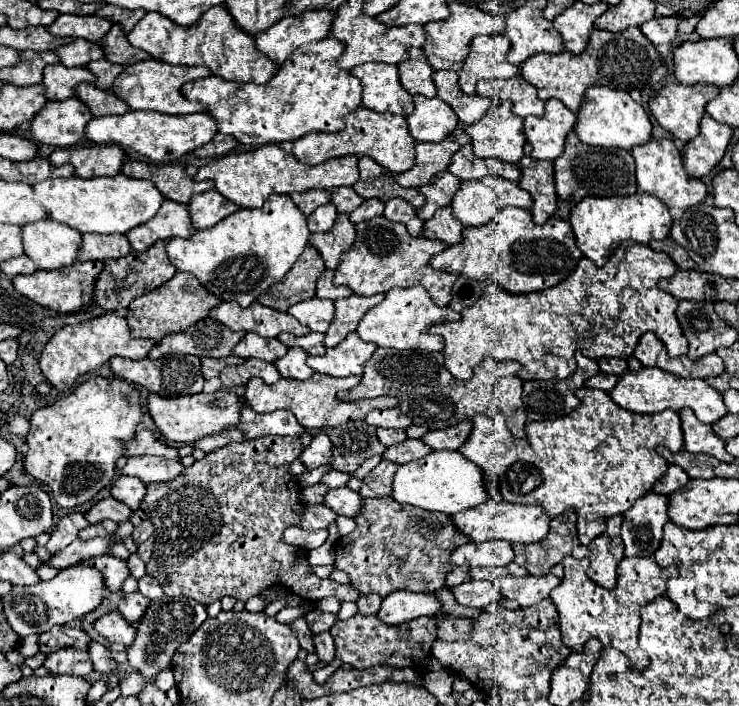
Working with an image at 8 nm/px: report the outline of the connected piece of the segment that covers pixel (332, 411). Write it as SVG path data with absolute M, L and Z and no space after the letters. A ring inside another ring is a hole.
M312 374L310 380L304 380L304 382L280 378L276 384L266 384L266 382L262 382L262 378L252 378L246 386L244 400L258 414L274 412L274 410L280 410L280 408L290 410L296 416L296 420L308 430L334 428L334 426L348 422L348 420L362 420L370 410L376 410L376 408L382 410L382 408L398 406L398 398L392 398L392 396L358 400L358 402L342 402L342 400L336 398L336 392L354 388L360 380L361 377L356 375L348 376L348 378L334 378L334 376L326 376L326 374Z

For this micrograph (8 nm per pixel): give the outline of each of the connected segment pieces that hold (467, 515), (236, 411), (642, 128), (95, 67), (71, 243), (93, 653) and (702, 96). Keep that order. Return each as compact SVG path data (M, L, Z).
M488 500L476 508L470 508L466 512L458 512L454 518L454 524L458 530L464 530L472 542L486 542L486 540L508 540L508 542L538 542L542 540L550 530L550 516L540 506L524 506L524 504L510 504L510 502L496 502Z
M212 392L212 394L192 394L192 396L178 396L178 398L162 398L158 394L148 396L148 408L150 414L160 428L160 432L166 436L170 442L184 442L184 444L194 444L196 440L224 432L232 426L238 424L240 420L240 410L244 402L240 396L234 392Z
M592 86L586 90L582 108L578 112L578 124L574 126L578 138L590 146L632 150L638 144L646 144L652 138L652 122L642 104L634 102L626 90L612 90L604 86Z
M106 58L90 62L88 68L96 74L96 86L102 88L102 90L110 90L112 84L114 84L114 80L124 72L122 64L114 64L114 62L106 60Z
M50 218L22 226L22 238L24 254L42 270L60 270L70 266L82 246L82 234L78 234L78 230L52 222Z
M94 640L94 646L90 646L88 654L90 654L90 660L94 664L94 670L102 672L102 674L108 674L108 688L116 688L120 680L116 676L118 664L116 664L112 652L104 644L100 644L100 642Z
M670 84L670 86L664 86L654 98L650 98L650 112L662 128L666 128L678 140L688 142L696 138L700 132L700 120L704 116L704 106L718 94L720 94L720 88L714 84L692 84L692 86Z

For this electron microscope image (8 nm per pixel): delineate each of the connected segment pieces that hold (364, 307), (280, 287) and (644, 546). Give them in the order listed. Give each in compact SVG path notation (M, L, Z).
M352 294L348 298L338 298L336 300L336 318L330 324L324 344L328 348L340 344L350 332L356 330L358 322L362 320L362 316L376 304L380 304L384 300L384 294L374 294L374 296L358 296Z
M306 246L302 258L298 258L298 262L286 274L286 278L270 286L270 290L264 290L258 296L258 302L278 312L288 312L290 306L316 296L316 282L324 268L326 266L318 250L314 250L314 246Z
M648 492L646 496L638 498L634 506L624 512L624 522L622 522L622 542L624 542L624 554L626 556L652 556L660 542L662 542L662 528L666 522L672 522L668 516L670 502L666 496Z

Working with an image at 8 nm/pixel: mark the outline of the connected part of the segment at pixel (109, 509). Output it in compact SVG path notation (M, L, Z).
M110 496L110 498L104 498L104 500L96 502L96 504L86 512L86 520L88 520L90 524L98 524L98 522L110 518L110 520L114 520L116 524L120 524L120 522L130 520L130 514L132 514L130 506L118 502L118 500L114 500L114 498Z

